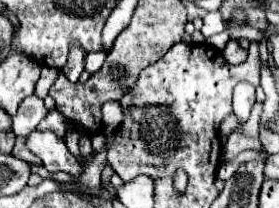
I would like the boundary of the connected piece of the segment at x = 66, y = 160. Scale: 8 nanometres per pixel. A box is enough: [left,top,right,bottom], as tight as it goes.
[27,131,81,175]

